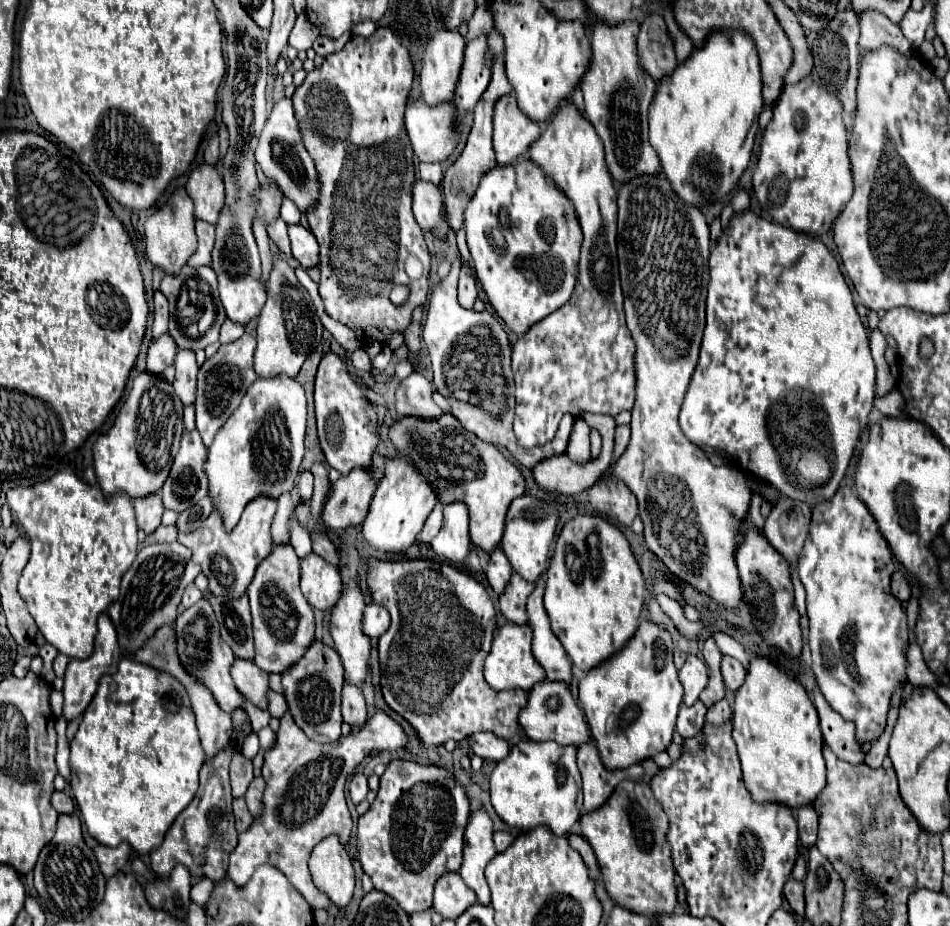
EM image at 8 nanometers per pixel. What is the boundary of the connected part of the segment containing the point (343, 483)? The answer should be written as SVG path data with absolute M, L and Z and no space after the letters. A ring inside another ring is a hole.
M355 467L353 471L349 471L345 479L339 479L331 485L323 521L333 529L359 525L369 511L369 503L373 491L377 489L377 483L379 479L373 477L371 469Z

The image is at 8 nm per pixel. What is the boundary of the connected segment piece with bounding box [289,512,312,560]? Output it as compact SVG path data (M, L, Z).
M296 514L289 521L290 543L293 545L298 557L302 560L312 552L312 543L309 534L300 527Z

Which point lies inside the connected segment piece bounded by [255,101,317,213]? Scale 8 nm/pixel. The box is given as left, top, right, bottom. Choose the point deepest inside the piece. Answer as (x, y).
(281, 153)

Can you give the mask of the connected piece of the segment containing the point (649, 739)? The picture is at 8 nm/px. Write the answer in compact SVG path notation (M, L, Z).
M643 619L633 639L617 655L593 667L579 681L579 703L607 769L627 769L665 751L681 701L683 687L673 665L673 637L651 619Z

